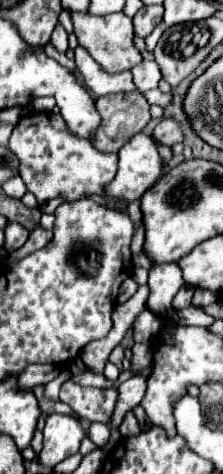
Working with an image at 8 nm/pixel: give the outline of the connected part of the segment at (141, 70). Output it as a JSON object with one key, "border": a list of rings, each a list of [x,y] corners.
{"border":[[[142,60],[138,66],[132,68],[132,74],[134,74],[134,84],[140,92],[158,88],[158,82],[162,78],[160,68],[154,60]]]}

